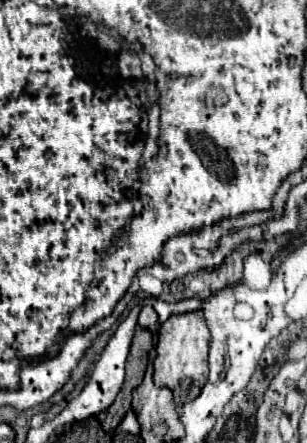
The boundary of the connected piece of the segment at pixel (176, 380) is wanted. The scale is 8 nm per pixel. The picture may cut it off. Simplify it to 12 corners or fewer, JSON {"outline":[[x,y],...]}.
{"outline":[[202,311],[162,323],[156,387],[194,401],[208,379]]}

